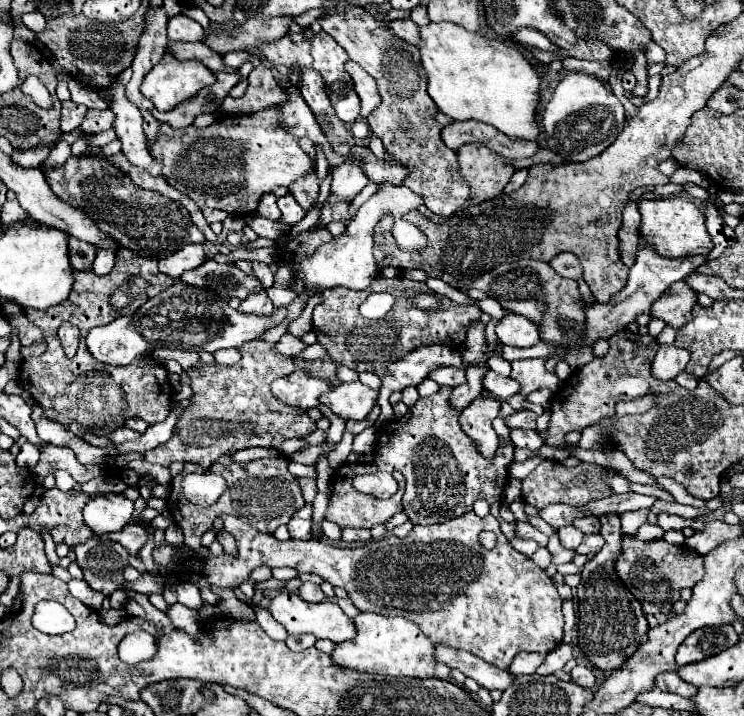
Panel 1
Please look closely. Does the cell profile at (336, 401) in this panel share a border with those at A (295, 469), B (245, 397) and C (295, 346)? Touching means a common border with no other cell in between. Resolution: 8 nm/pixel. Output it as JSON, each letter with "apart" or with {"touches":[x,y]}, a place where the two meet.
{"A":"apart","B":"apart","C":"apart"}

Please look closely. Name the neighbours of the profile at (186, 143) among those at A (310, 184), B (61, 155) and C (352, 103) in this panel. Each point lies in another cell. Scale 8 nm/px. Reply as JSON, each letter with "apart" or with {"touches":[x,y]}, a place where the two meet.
{"A":{"touches":[298,179]},"B":"apart","C":"apart"}

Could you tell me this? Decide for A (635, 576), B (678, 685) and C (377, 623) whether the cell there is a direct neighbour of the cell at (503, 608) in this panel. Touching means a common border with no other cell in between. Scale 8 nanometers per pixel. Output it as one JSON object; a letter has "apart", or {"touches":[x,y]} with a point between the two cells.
{"A":"apart","B":"apart","C":{"touches":[404,618]}}

